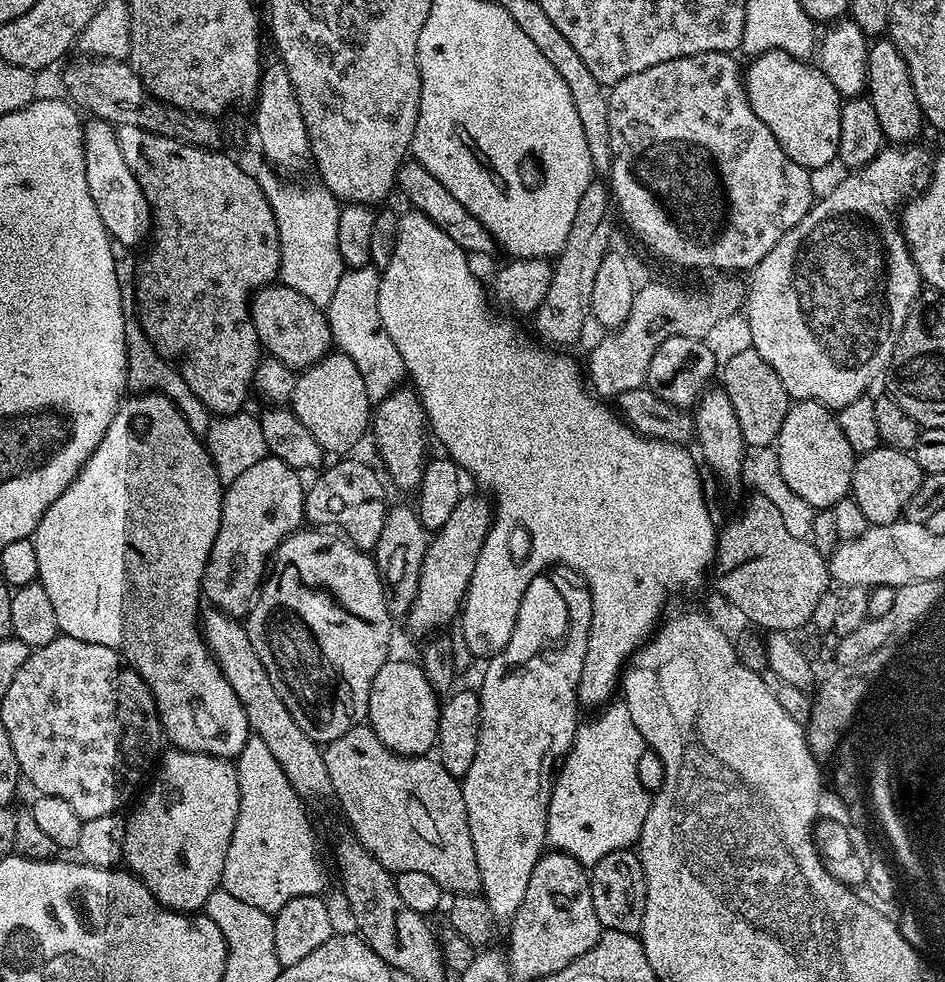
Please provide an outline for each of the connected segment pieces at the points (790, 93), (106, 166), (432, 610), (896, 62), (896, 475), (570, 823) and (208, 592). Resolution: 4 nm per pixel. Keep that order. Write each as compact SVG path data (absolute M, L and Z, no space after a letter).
M761 52L751 63L752 65L743 73L748 101L754 114L758 114L762 122L766 122L770 134L778 138L778 146L782 146L784 155L794 158L798 166L809 170L824 168L831 160L835 161L838 157L838 140L842 134L842 114L840 113L842 98L838 90L834 90L830 78L822 74L819 66L812 65L811 68L801 57L791 56L785 52Z
M88 118L84 126L84 157L86 158L86 186L90 186L90 198L94 198L94 207L98 209L98 218L102 218L102 226L106 226L108 235L117 245L132 248L149 239L152 231L152 208L148 204L146 194L142 194L142 186L138 186L138 178L126 166L126 158L122 158L122 149L118 146L116 128L104 120Z
M484 494L476 495L480 496L461 495L446 526L438 529L429 539L424 565L420 571L418 594L406 617L409 630L416 636L428 638L439 633L443 629L440 627L451 620L453 623L461 611L464 595L468 593L470 578L474 574L474 566L478 562L478 554L482 554L482 542L486 542L486 534L490 530L494 515L489 497Z
M876 38L871 41L868 49L868 87L866 89L867 99L872 101L874 110L878 114L878 123L882 125L885 141L896 146L908 146L920 136L920 131L926 128L924 111L918 106L918 94L914 94L914 82L910 82L910 66L906 66L906 58L894 46L890 38Z
M881 446L863 453L852 467L851 499L858 502L869 525L892 524L904 516L904 507L914 498L922 473L912 452L899 452L896 448Z
M612 702L601 712L604 713L602 713L597 720L586 721L587 719L585 719L583 723L577 727L576 737L572 743L572 748L568 751L568 755L564 757L556 773L556 778L552 786L550 806L548 807L547 843L551 845L555 851L570 854L577 860L577 862L579 862L579 864L585 866L596 864L598 858L606 858L606 854L610 854L619 848L632 848L633 845L639 841L640 835L642 834L642 822L646 822L646 814L652 805L652 796L642 786L642 782L638 782L638 758L642 758L642 754L646 750L646 745L642 738L642 734L638 734L638 726L634 726L634 722L630 722L630 710L622 702Z
M269 454L223 489L220 529L206 562L202 589L203 599L211 607L233 618L247 617L252 611L277 546L305 523L306 484L300 480L301 473Z

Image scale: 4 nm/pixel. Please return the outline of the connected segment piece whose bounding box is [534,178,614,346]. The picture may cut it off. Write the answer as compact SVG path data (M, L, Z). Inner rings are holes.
M593 179L592 184L586 186L586 194L582 194L570 234L555 261L546 298L542 298L534 313L536 332L548 346L568 346L564 344L574 343L583 334L584 323L589 323L592 314L590 298L594 295L594 277L598 275L598 266L602 266L602 258L606 258L613 247L614 201L609 185L600 180L603 179Z

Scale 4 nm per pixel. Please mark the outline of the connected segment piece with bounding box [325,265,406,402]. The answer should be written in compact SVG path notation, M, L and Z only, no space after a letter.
M371 265L347 269L334 290L334 296L325 309L335 347L347 354L366 385L367 396L373 402L384 400L405 379L404 359L386 333L378 311L380 272Z

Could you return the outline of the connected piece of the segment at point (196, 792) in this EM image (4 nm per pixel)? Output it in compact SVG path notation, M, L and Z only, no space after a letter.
M168 750L159 757L158 763L155 765L154 773L156 772L156 777L151 780L147 785L148 793L144 797L141 795L139 797L140 805L133 810L132 813L127 813L126 816L126 842L124 843L124 858L123 863L126 865L127 871L131 872L132 875L137 876L138 879L150 890L150 894L154 894L154 898L160 903L162 908L169 908L171 912L187 912L189 914L196 914L201 911L206 902L206 898L210 898L210 894L214 894L214 890L220 887L220 879L222 878L222 866L226 862L226 850L230 846L230 838L234 834L234 822L238 822L238 810L240 809L240 795L238 794L238 778L236 777L236 765L233 761L223 760L217 756L207 756L206 754L198 754L197 752L181 752L179 750Z

